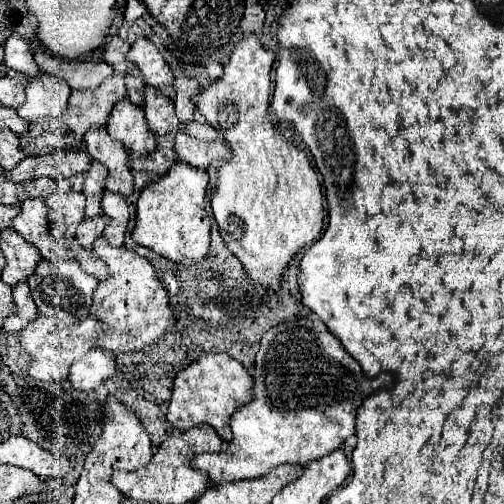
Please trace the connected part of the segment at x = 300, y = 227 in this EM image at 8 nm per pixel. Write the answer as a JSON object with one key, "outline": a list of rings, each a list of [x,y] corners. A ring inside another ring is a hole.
{"outline":[[[249,34],[233,50],[229,62],[223,64],[225,76],[211,84],[209,88],[199,90],[199,94],[195,96],[195,104],[203,118],[211,126],[215,126],[219,134],[223,134],[233,154],[225,162],[225,166],[219,168],[217,188],[211,198],[211,208],[219,224],[221,238],[227,244],[227,248],[239,258],[251,280],[263,284],[265,288],[277,290],[281,286],[283,268],[289,266],[291,258],[305,246],[311,246],[321,236],[325,206],[320,179],[317,172],[311,168],[309,158],[289,138],[283,138],[279,130],[273,130],[273,124],[267,120],[271,66],[273,54],[261,46],[255,34]]]}

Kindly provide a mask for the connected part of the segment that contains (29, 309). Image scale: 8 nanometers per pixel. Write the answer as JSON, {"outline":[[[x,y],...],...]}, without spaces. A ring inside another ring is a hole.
{"outline":[[[19,282],[19,286],[13,288],[13,302],[15,302],[15,312],[5,320],[5,324],[3,324],[5,332],[21,332],[39,314],[37,306],[31,298],[27,282]]]}

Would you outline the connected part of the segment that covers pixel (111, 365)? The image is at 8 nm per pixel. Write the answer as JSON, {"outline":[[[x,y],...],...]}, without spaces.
{"outline":[[[95,348],[91,354],[85,354],[75,366],[71,366],[69,382],[75,390],[95,390],[105,380],[115,374],[115,356]]]}

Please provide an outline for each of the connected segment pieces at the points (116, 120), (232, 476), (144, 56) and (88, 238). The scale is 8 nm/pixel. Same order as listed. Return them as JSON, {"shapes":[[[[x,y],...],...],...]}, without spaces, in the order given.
{"shapes":[[[[127,98],[115,106],[105,128],[113,140],[121,142],[135,156],[151,154],[157,148],[155,136],[147,128],[143,110],[133,106]]],[[[309,318],[281,322],[261,338],[253,380],[253,402],[241,406],[231,416],[233,440],[227,444],[229,448],[217,454],[199,454],[193,460],[193,466],[205,470],[213,484],[259,478],[269,474],[269,470],[279,464],[305,466],[313,460],[331,454],[333,450],[341,448],[343,442],[355,432],[357,408],[369,394],[373,394],[371,382],[363,374],[359,362],[345,352],[341,340],[333,336],[325,326],[319,328]]],[[[139,38],[131,50],[127,52],[127,60],[137,64],[139,70],[145,76],[145,82],[153,86],[157,92],[161,92],[167,98],[175,98],[175,88],[173,88],[173,72],[169,70],[167,62],[159,54],[159,50],[147,40]]],[[[103,214],[99,218],[85,218],[79,226],[77,226],[77,238],[79,238],[79,244],[85,248],[85,250],[93,250],[93,242],[97,236],[103,234],[105,226],[109,224],[109,218]]]]}

